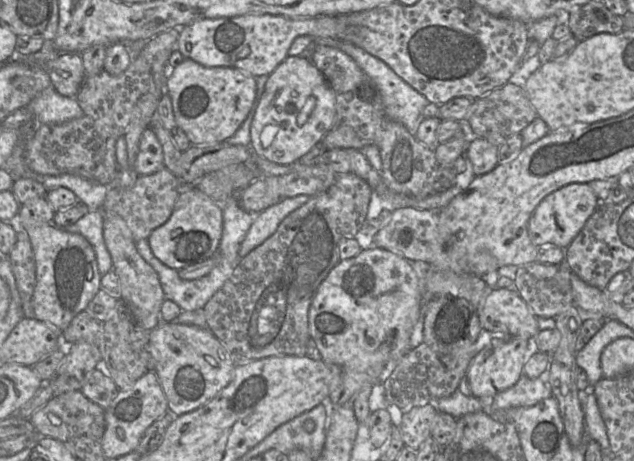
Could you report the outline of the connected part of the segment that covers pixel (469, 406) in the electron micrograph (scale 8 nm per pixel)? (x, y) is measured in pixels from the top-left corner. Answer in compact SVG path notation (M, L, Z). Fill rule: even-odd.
M466 377L461 380L457 391L452 395L432 400L426 405L431 405L438 412L450 414L455 418L479 411L489 413L490 408L489 399L479 399L472 394Z

